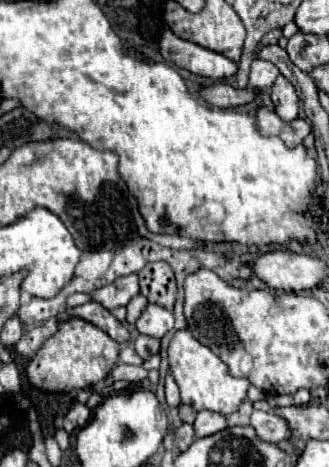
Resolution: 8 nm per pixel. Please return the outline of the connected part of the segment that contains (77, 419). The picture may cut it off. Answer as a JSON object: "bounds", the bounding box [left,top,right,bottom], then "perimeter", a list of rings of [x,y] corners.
{"bounds":[64,405,92,433],"perimeter":[[[76,405],[76,407],[72,407],[72,409],[66,413],[66,417],[64,417],[64,429],[66,429],[68,433],[74,433],[76,429],[84,427],[86,421],[90,419],[90,413],[92,413],[92,411],[90,411],[86,405]]]}

